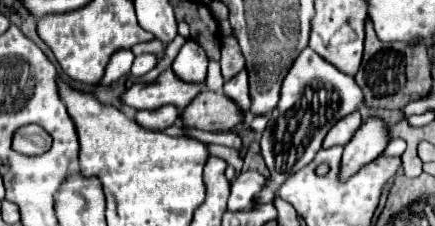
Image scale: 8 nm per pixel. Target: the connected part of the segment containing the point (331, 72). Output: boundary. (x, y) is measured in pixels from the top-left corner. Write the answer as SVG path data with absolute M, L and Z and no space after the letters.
M306 47L282 81L280 103L270 115L268 127L260 137L260 153L270 169L270 181L280 185L288 175L306 167L322 147L328 129L344 115L358 109L362 91L350 75L344 75L318 53Z

